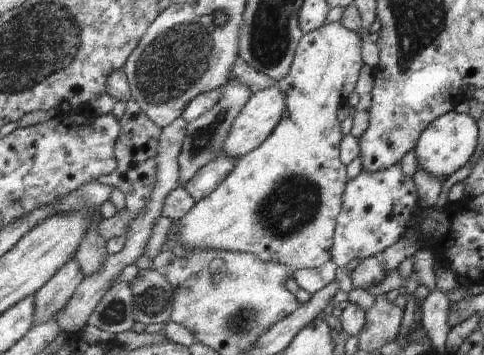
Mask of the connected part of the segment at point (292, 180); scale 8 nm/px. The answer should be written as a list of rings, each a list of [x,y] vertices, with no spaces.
[[[340,21],[332,24],[326,24],[315,32],[306,33],[300,45],[298,46],[293,66],[290,74],[282,81],[278,82],[280,88],[286,94],[287,110],[289,111],[289,118],[282,120],[275,131],[263,146],[256,148],[248,155],[241,156],[236,161],[236,168],[232,170],[232,174],[220,184],[220,187],[213,193],[198,202],[184,218],[178,220],[174,235],[168,236],[163,243],[163,250],[167,246],[170,237],[176,244],[187,250],[226,250],[226,252],[244,252],[248,254],[256,254],[260,260],[264,262],[282,262],[286,264],[292,272],[299,269],[319,268],[330,261],[333,261],[333,246],[335,239],[335,229],[337,220],[343,212],[343,199],[347,188],[348,176],[346,176],[346,164],[341,160],[341,144],[343,143],[344,134],[342,134],[342,124],[338,120],[338,108],[345,106],[348,102],[348,96],[356,91],[359,77],[364,69],[364,60],[362,60],[362,43],[363,38],[360,34],[349,30]]]

